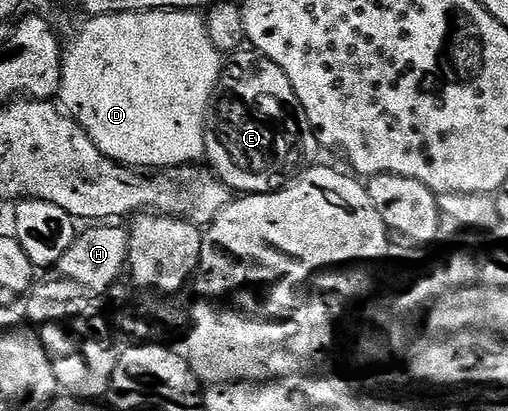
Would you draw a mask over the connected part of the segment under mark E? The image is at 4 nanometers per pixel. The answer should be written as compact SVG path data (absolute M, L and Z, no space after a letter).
M251 48L241 49L233 53L231 58L216 84L214 105L204 132L204 158L229 190L241 195L269 194L272 190L288 185L293 178L300 177L317 161L316 153L322 150L320 139L312 129L298 96L294 96L294 88L286 72L282 72L274 60L265 58Z

